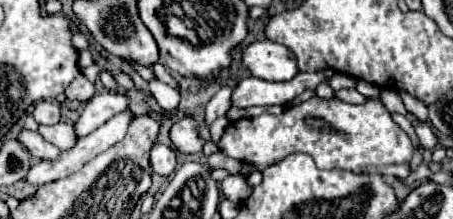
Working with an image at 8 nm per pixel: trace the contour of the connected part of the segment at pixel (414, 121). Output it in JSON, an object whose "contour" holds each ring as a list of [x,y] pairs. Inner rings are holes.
{"contour":[[[407,113],[407,119],[411,121],[411,125],[413,125],[413,129],[415,129],[415,133],[417,133],[421,145],[423,145],[425,149],[433,149],[433,147],[437,145],[437,137],[435,137],[431,125],[425,125],[425,123],[419,121],[413,113]]]}

